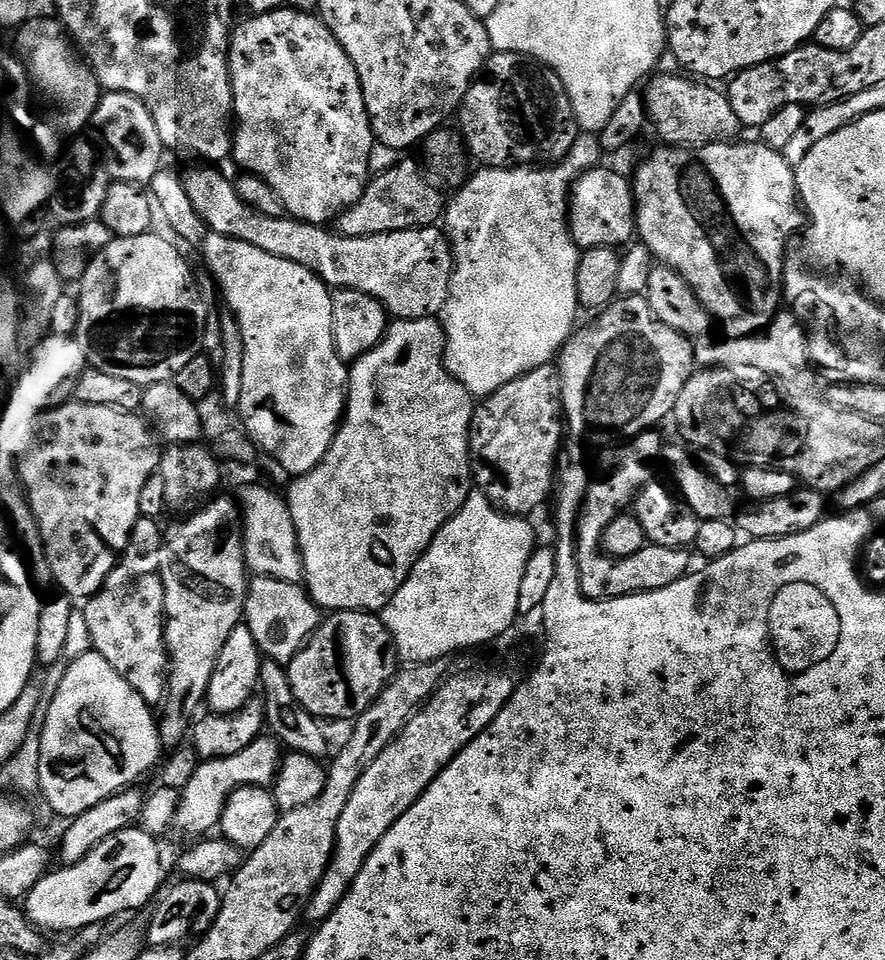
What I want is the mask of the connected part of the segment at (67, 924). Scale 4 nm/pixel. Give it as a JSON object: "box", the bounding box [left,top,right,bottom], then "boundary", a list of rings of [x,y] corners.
{"box":[22,826,164,934],"boundary":[[[139,826],[123,828],[118,834],[106,838],[101,844],[94,846],[94,850],[90,850],[90,854],[86,854],[86,858],[82,858],[82,862],[60,866],[57,872],[55,869],[49,871],[48,875],[43,876],[42,879],[28,891],[28,895],[25,896],[22,901],[22,909],[25,916],[27,916],[27,920],[33,927],[39,929],[40,932],[44,934],[49,934],[49,932],[72,932],[72,934],[79,934],[84,928],[103,925],[103,920],[112,920],[115,916],[122,915],[123,912],[132,912],[135,908],[144,908],[148,903],[151,905],[153,901],[157,899],[158,893],[161,891],[160,883],[164,880],[164,860],[160,857],[160,843],[161,841],[157,839],[157,837],[151,836],[151,834],[144,831],[144,829]]]}

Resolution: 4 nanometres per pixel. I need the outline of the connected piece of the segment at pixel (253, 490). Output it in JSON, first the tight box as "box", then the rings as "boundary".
{"box":[238,484,304,584],"boundary":[[[248,484],[238,495],[238,507],[242,513],[244,563],[252,576],[278,578],[278,582],[300,584],[304,579],[304,563],[298,546],[298,534],[294,530],[294,518],[290,518],[285,497],[281,493],[279,496],[271,492],[276,490],[264,484]]]}

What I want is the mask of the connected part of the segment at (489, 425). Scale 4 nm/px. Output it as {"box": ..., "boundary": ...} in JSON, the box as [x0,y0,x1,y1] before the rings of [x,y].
{"box":[472,364,565,518],"boundary":[[[544,364],[527,372],[525,376],[506,382],[494,394],[483,397],[475,405],[472,414],[472,478],[475,487],[486,494],[486,498],[497,508],[521,518],[535,510],[539,504],[549,503],[556,483],[560,435],[565,435],[560,407],[560,374],[552,364]]]}

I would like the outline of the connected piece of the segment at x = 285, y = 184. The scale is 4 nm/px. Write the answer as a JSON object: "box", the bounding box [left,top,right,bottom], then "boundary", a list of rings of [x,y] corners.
{"box":[228,7,374,225],"boundary":[[[282,7],[261,16],[252,16],[243,21],[240,29],[233,31],[228,46],[228,69],[232,79],[232,114],[234,117],[234,135],[232,137],[231,159],[238,161],[244,172],[254,174],[282,198],[285,213],[293,220],[301,220],[304,224],[327,225],[327,220],[335,221],[347,208],[352,208],[362,198],[368,189],[370,171],[368,163],[372,160],[374,137],[372,123],[368,121],[366,102],[362,98],[362,82],[358,82],[358,70],[354,70],[354,62],[342,50],[338,38],[330,34],[319,15],[309,12],[299,12],[290,7]]]}

